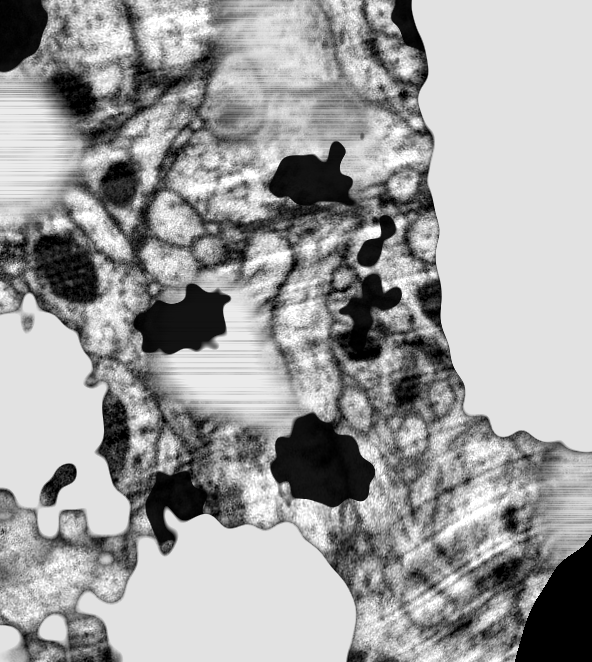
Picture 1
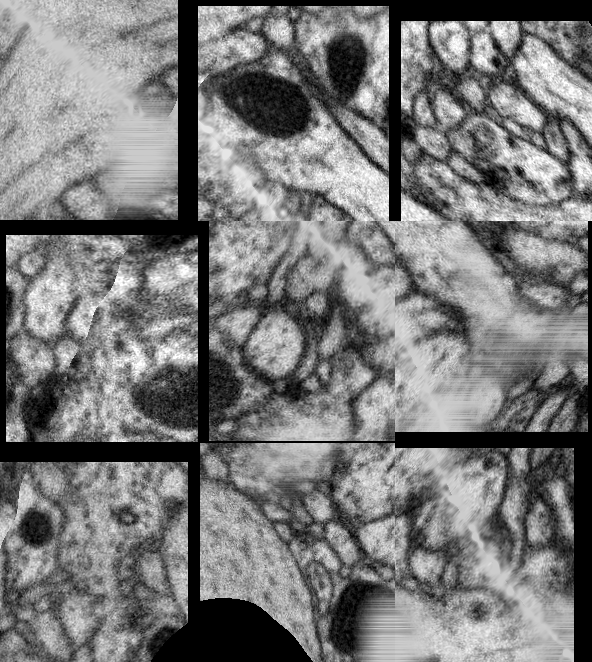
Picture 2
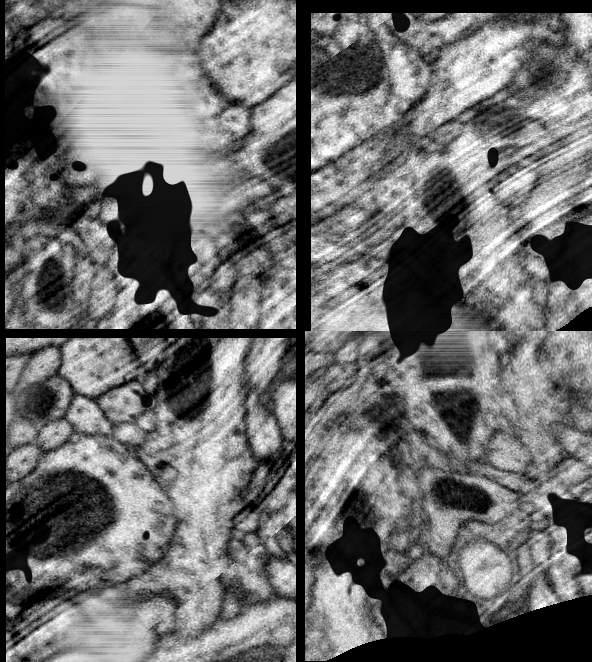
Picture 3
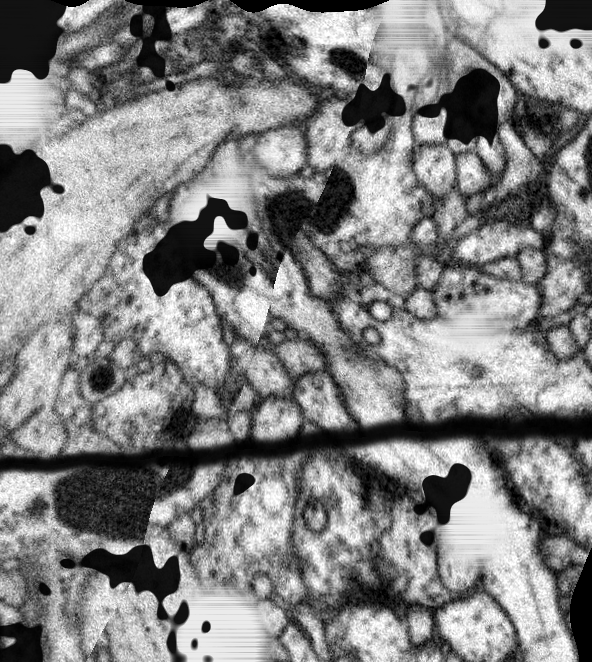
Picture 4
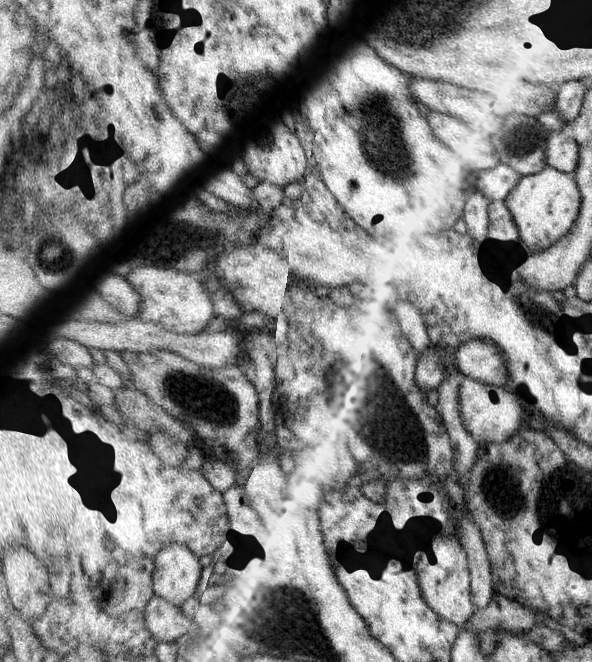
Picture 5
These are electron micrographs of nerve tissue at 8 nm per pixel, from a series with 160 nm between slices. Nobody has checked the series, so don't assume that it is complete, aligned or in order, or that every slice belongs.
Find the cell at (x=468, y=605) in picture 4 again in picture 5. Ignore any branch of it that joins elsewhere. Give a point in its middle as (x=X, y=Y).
(x=389, y=595)

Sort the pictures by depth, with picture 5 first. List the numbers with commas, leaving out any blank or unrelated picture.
5, 3, 1, 2, 4

